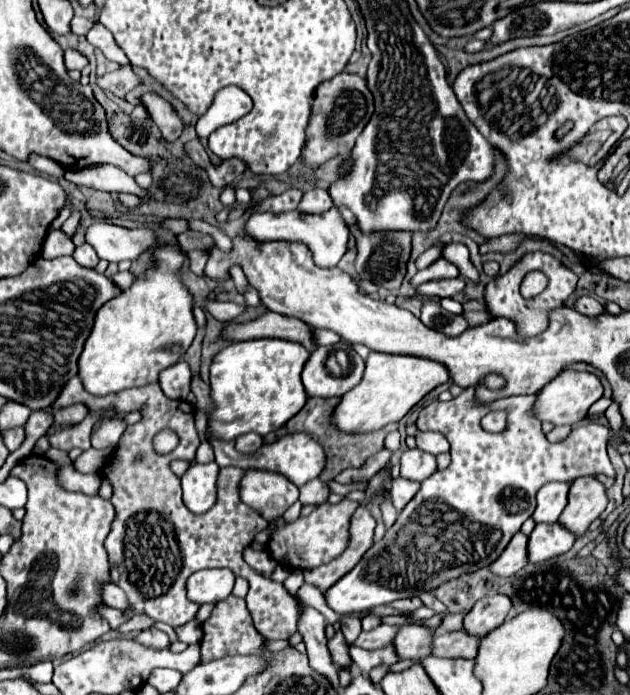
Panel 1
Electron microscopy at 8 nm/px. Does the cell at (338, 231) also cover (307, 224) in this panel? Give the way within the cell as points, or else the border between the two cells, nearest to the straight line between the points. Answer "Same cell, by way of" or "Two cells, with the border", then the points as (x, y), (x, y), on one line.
Same cell, by way of (323, 225)

